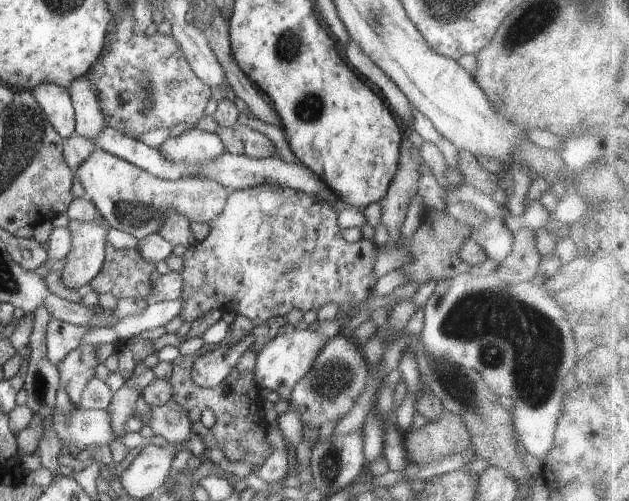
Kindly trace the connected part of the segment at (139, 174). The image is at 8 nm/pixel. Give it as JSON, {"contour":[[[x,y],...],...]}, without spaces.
{"contour":[[[97,147],[74,172],[78,183],[86,190],[86,197],[110,228],[128,233],[138,241],[157,233],[172,211],[182,214],[190,222],[209,224],[221,214],[232,192],[206,178],[164,181]]]}

